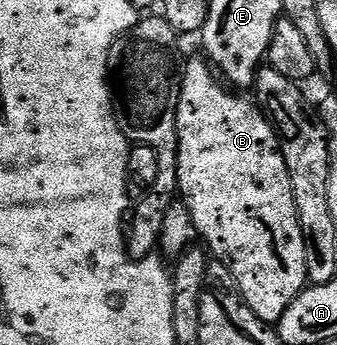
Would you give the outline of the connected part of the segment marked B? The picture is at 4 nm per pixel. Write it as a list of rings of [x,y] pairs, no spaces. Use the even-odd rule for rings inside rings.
[[[204,58],[184,64],[177,106],[177,189],[180,202],[187,205],[191,221],[195,221],[200,242],[216,262],[218,259],[229,270],[237,294],[255,317],[276,325],[287,305],[307,286],[303,233],[295,213],[295,197],[291,193],[291,177],[287,177],[287,161],[283,161],[281,140],[260,106],[241,95],[244,94],[230,90]]]

